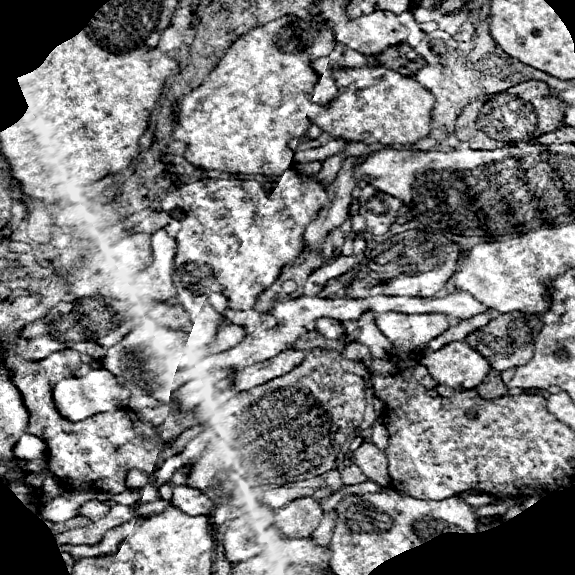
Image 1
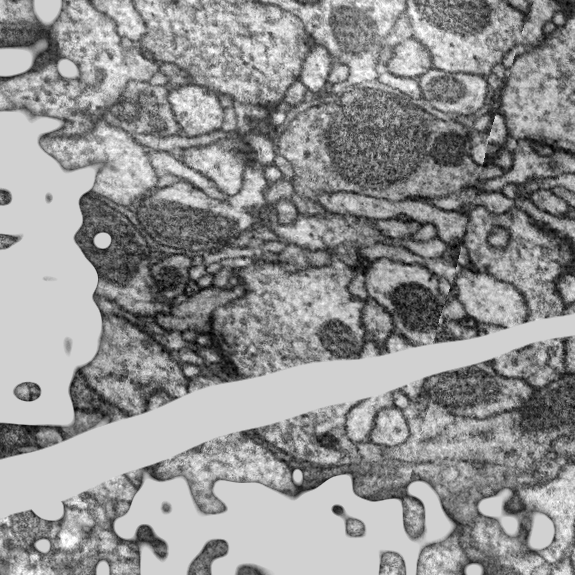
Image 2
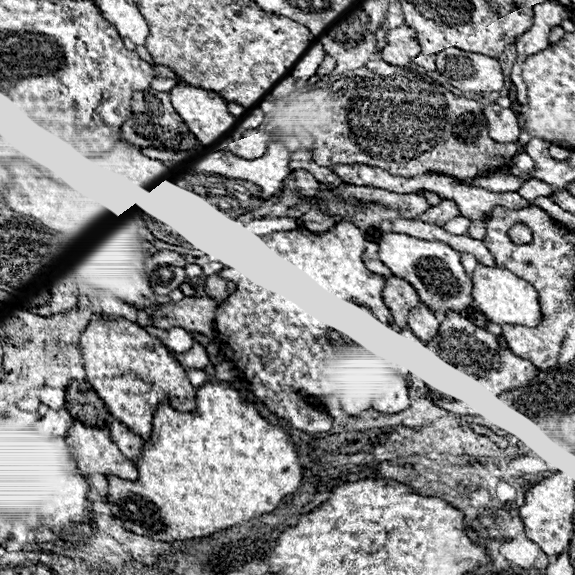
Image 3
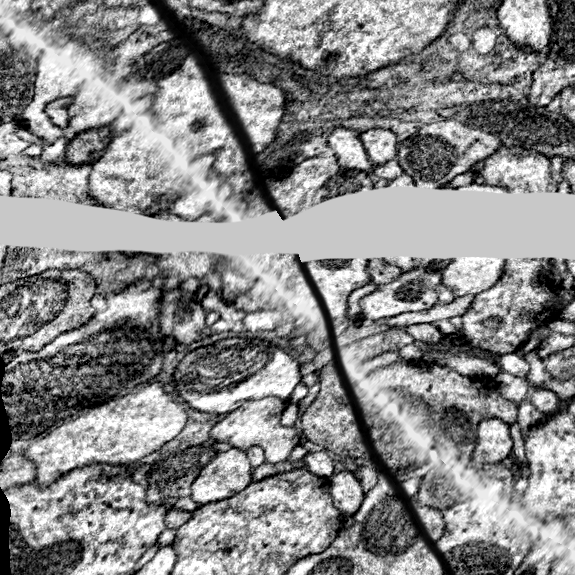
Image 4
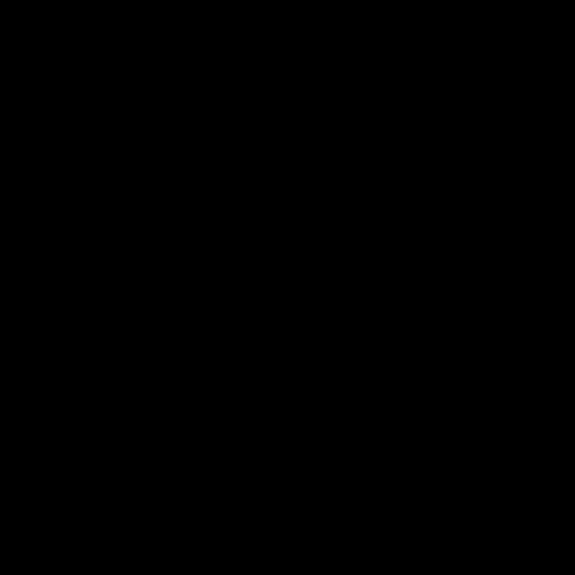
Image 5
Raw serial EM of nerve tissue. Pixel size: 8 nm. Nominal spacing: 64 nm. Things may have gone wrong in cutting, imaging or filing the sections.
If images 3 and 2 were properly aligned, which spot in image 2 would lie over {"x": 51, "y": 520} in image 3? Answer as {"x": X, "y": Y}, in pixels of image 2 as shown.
{"x": 68, "y": 556}

